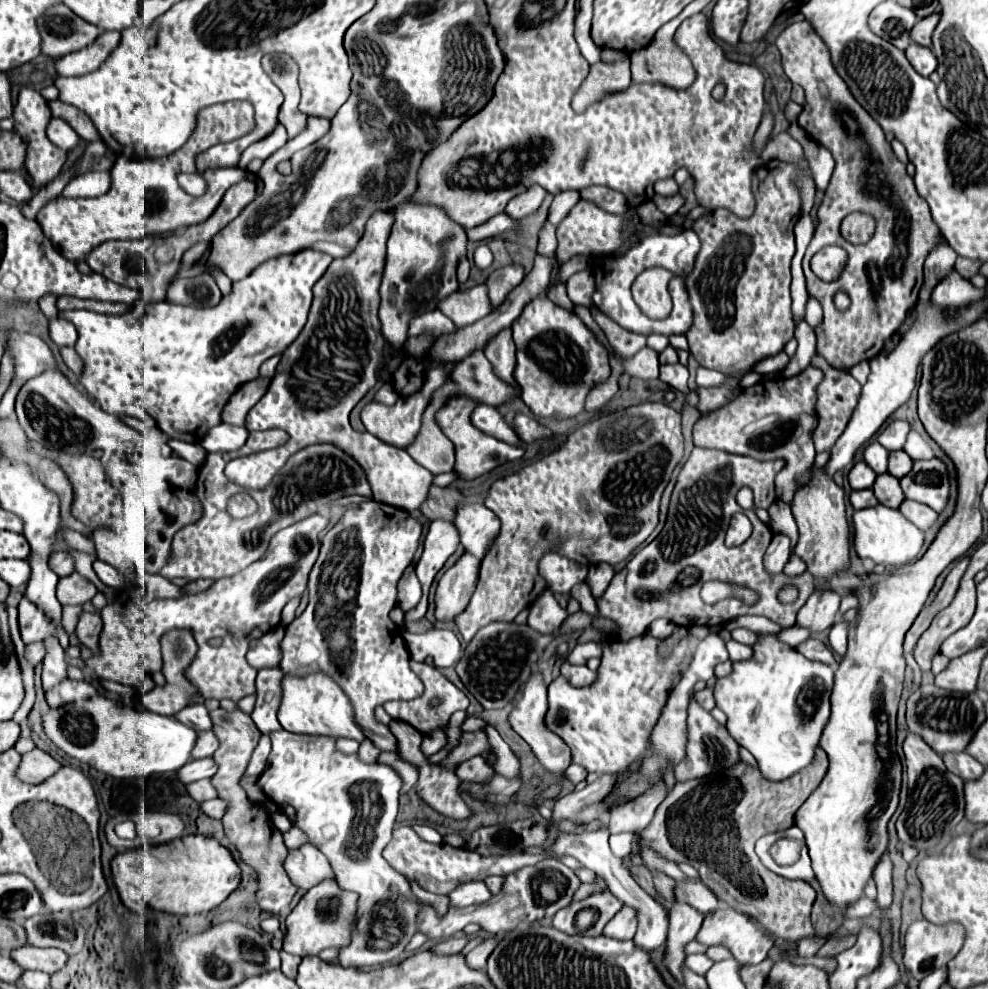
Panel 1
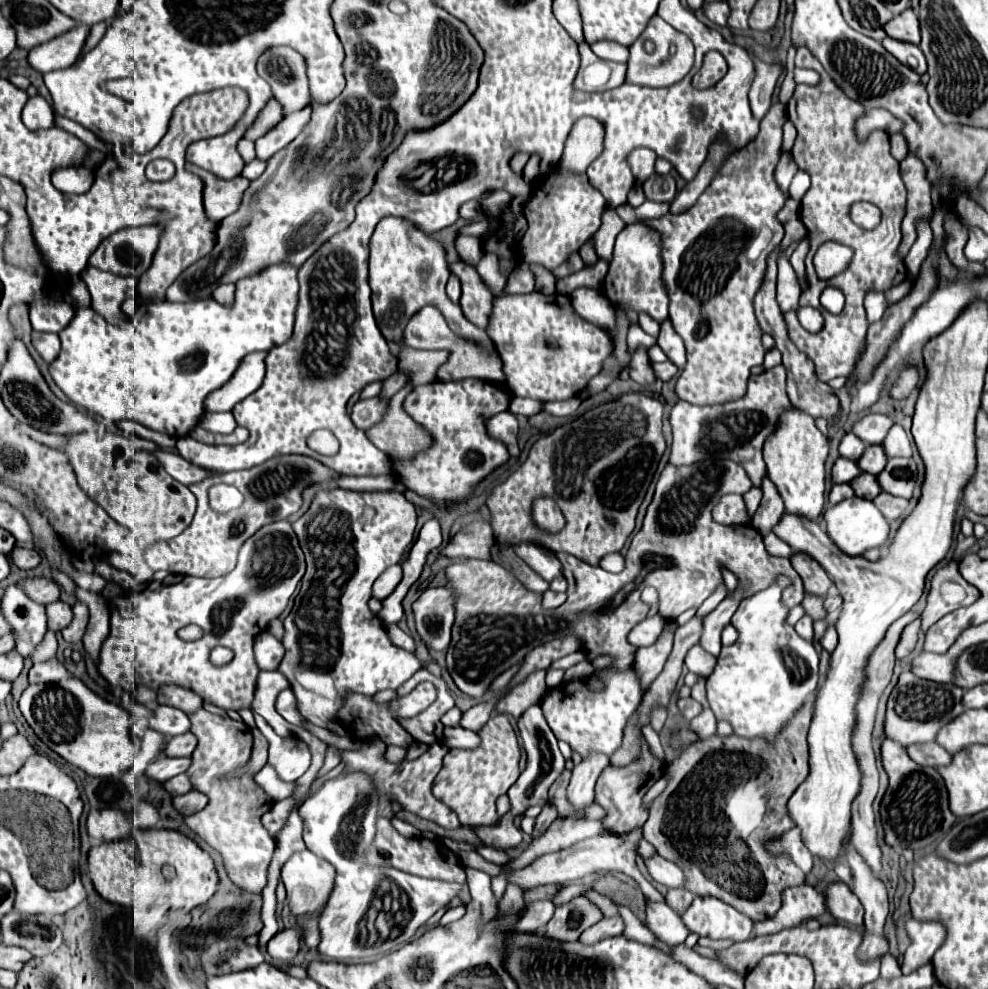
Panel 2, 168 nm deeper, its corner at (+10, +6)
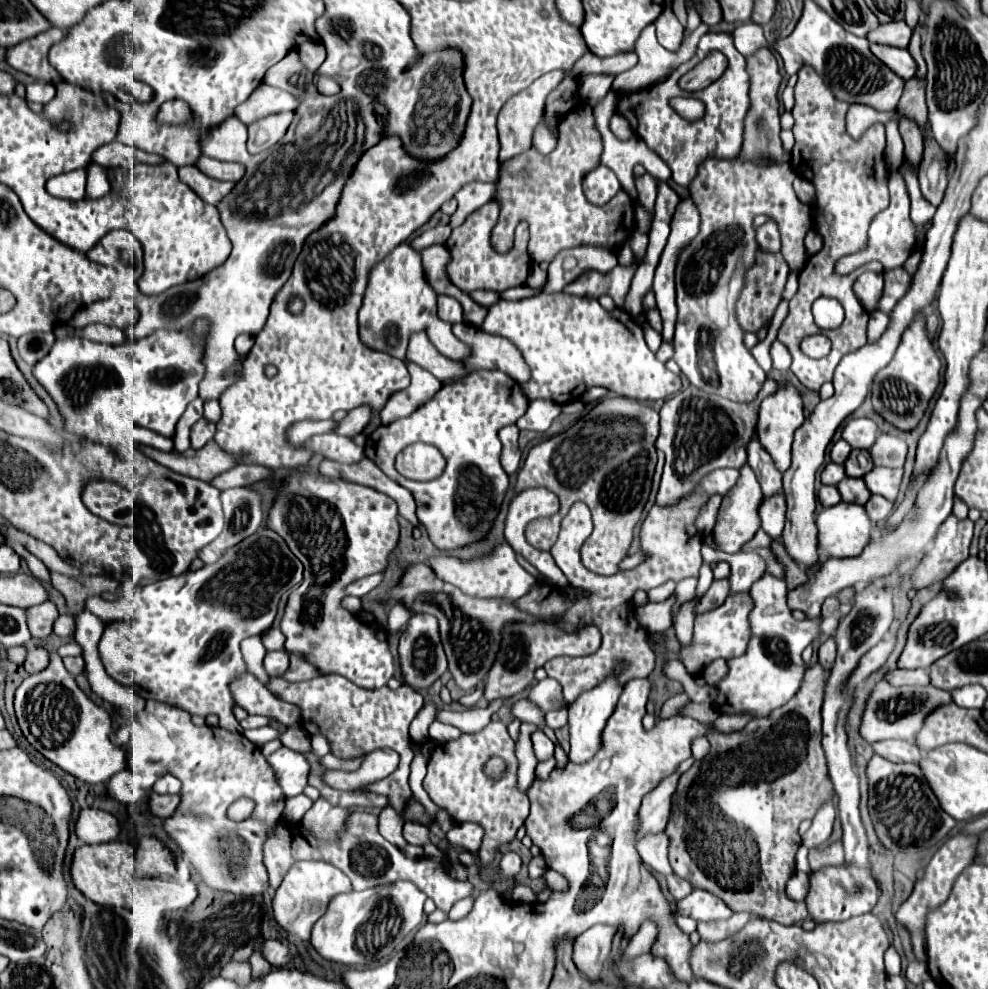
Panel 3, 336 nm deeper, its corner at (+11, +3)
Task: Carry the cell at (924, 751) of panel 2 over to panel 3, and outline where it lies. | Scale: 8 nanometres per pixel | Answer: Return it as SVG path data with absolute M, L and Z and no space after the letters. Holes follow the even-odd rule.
M880 741L874 743L874 753L886 757L892 763L920 763L922 751L910 741Z

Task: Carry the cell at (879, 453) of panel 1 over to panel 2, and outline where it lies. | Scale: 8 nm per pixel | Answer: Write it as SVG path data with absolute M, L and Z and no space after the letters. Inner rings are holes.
M845 434L843 438L841 438L841 444L839 444L839 454L843 456L843 458L849 458L849 460L853 460L853 462L857 462L857 458L863 454L863 450L865 450L865 444L855 436L855 434Z

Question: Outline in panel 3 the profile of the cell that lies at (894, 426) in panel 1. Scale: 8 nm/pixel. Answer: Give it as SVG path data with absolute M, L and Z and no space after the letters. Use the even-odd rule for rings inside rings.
M852 419L846 423L842 431L842 439L846 439L852 447L870 449L870 445L880 435L878 425L872 419Z

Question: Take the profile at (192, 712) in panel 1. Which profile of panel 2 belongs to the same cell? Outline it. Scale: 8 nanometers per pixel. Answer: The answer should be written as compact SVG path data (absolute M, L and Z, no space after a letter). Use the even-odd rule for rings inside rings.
M157 706L155 714L147 718L149 728L161 732L163 736L177 736L189 732L189 718L185 712L173 706Z

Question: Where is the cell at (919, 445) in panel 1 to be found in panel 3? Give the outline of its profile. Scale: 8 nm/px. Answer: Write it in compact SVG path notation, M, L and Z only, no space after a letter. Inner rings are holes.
M882 433L870 449L876 465L884 467L904 467L906 461L906 441L892 433Z

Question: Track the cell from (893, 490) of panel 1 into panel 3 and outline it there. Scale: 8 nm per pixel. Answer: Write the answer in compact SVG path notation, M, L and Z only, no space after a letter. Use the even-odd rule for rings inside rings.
M846 477L844 481L840 481L838 491L842 495L842 501L858 503L858 505L864 505L872 495L870 489L866 487L864 479L852 479L852 477Z

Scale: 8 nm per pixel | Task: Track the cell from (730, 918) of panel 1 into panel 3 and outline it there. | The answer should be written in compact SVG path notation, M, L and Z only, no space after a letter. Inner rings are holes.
M694 889L688 897L680 899L676 903L676 911L680 915L692 917L694 921L702 921L702 923L728 919L732 915L732 911L726 907L722 899L714 897L712 893L706 893L704 889Z

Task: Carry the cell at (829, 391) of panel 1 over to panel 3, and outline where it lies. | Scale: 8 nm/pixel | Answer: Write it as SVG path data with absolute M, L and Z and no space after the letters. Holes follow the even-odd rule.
M768 221L762 227L756 229L756 239L758 245L764 253L780 253L782 245L780 245L780 231L776 221Z

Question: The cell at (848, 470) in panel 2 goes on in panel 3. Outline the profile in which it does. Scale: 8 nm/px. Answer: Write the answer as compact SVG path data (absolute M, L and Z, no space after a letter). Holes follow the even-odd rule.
M828 463L822 471L822 483L824 485L838 485L844 477L846 477L844 465L838 465L838 463Z

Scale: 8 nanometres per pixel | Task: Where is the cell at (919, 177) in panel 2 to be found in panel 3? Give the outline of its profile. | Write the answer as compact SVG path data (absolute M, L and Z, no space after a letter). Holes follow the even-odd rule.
M902 117L900 123L900 135L904 141L904 159L914 165L914 169L920 167L922 155L924 155L924 139L918 129L918 125L906 117Z

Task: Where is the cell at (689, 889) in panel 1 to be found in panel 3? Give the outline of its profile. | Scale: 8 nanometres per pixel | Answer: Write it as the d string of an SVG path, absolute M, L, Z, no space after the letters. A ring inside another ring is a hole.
M664 833L646 835L642 841L638 841L636 849L638 849L644 865L648 865L652 871L662 873L664 877L674 873L668 863L668 837Z

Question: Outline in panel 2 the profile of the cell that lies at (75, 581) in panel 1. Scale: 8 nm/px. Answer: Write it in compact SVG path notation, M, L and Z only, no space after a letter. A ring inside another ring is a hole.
M25 578L25 580L19 580L19 586L25 590L25 594L37 602L37 604L51 604L55 600L59 600L59 594L61 594L61 588L59 584L55 584L53 580L47 580L47 578Z

